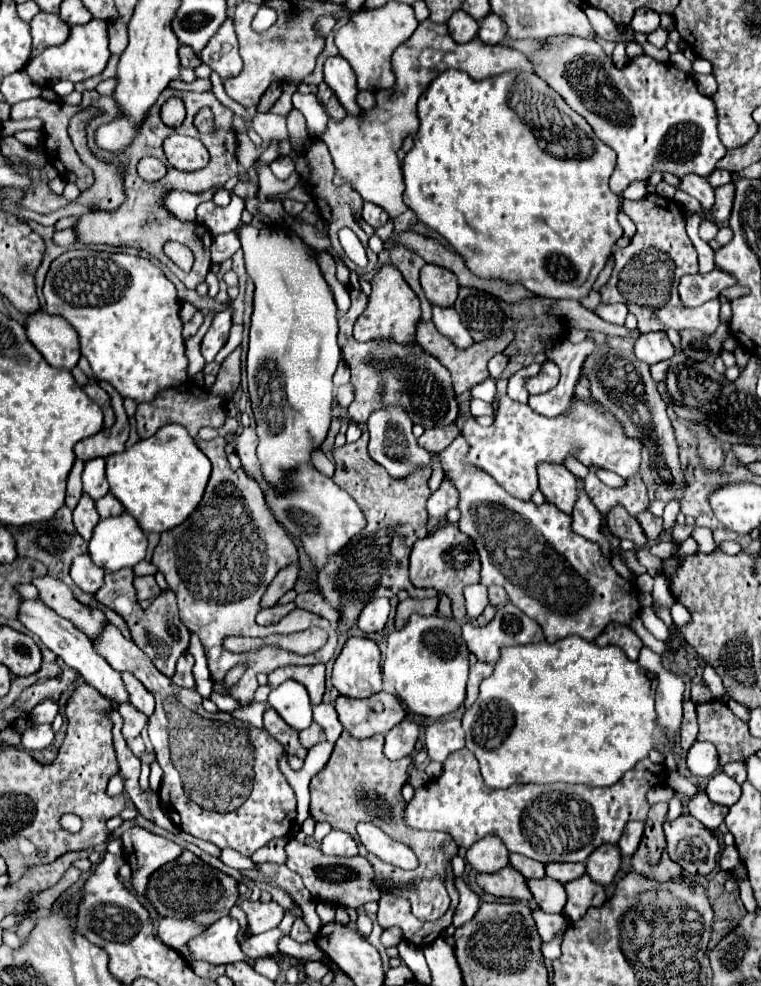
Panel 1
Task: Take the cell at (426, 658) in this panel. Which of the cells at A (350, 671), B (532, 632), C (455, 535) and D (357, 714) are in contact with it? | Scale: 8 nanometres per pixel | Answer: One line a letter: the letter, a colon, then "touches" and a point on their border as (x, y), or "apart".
A: touches (381, 669)
B: touches (464, 639)
C: touches (457, 620)
D: touches (398, 698)

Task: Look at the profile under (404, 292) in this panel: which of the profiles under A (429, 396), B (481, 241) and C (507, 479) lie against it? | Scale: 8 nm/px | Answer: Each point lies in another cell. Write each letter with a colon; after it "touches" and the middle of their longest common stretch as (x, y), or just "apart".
A: touches (375, 338)
B: apart
C: apart

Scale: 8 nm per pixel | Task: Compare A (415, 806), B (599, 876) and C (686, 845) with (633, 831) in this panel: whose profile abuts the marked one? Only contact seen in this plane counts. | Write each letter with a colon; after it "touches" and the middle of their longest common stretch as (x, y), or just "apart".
A: touches (625, 826)
B: touches (619, 849)
C: apart

